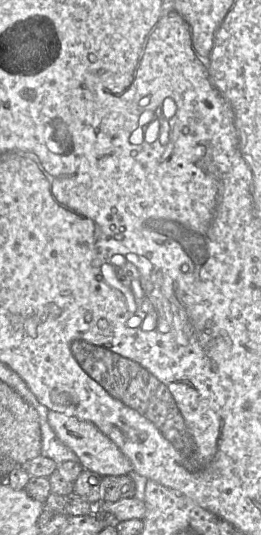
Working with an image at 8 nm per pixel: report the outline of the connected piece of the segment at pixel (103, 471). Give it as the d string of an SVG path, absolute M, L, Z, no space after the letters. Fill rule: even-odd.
M51 410L48 412L48 423L57 439L78 457L84 469L92 471L101 477L128 475L133 471L130 461L115 443L104 435L94 424Z

